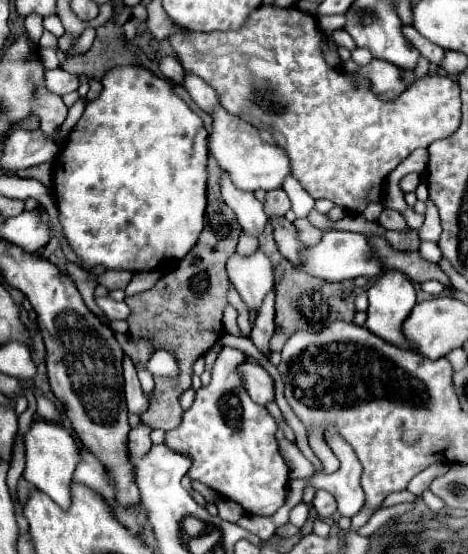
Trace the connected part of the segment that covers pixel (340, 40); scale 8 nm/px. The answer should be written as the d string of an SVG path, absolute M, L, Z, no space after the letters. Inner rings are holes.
M339 29L339 31L334 31L333 35L331 35L331 39L333 39L335 45L351 49L351 51L353 51L353 49L357 47L351 35L349 35L347 31L343 31L343 29Z

